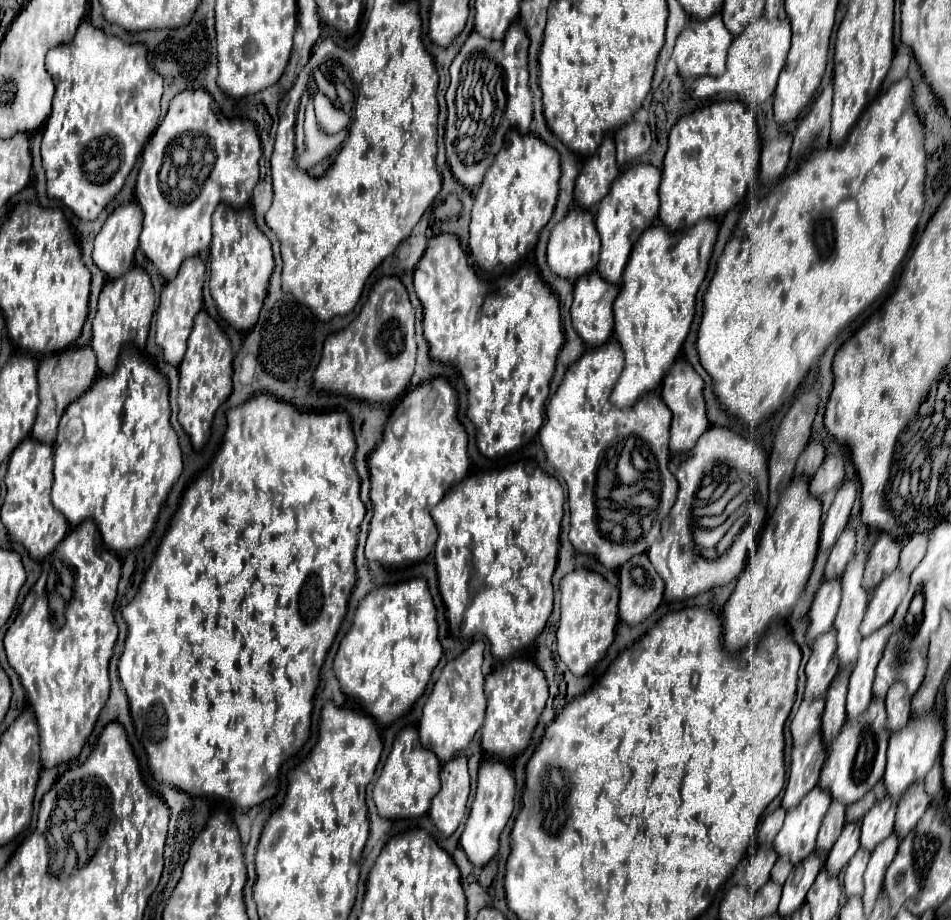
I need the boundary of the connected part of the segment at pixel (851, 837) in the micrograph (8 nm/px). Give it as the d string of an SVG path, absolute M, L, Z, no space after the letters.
M847 822L841 836L833 844L833 848L829 850L825 868L833 876L837 876L839 870L845 868L847 862L851 860L851 856L857 852L857 848L859 848L859 828L861 828L861 822Z

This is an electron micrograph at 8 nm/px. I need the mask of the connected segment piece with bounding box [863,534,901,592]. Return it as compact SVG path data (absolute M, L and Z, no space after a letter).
M881 534L877 538L877 542L873 544L871 552L869 552L869 562L865 568L865 576L863 576L863 584L869 592L873 592L873 588L889 574L895 570L897 562L899 562L899 552L901 546L897 540L893 540L889 534Z

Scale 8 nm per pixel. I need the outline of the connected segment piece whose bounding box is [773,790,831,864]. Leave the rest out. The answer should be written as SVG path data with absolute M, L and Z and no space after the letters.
M811 790L797 808L791 808L773 842L777 854L787 856L793 864L805 860L815 850L815 838L829 804L827 790Z

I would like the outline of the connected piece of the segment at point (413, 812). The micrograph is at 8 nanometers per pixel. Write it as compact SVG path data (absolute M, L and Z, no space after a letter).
M415 726L403 728L395 738L393 750L391 750L391 754L383 766L383 772L373 788L373 800L375 800L379 816L393 818L393 820L423 816L429 810L433 796L437 794L439 770L441 770L441 762L437 760L437 756L433 756L433 752L421 748L417 728Z

